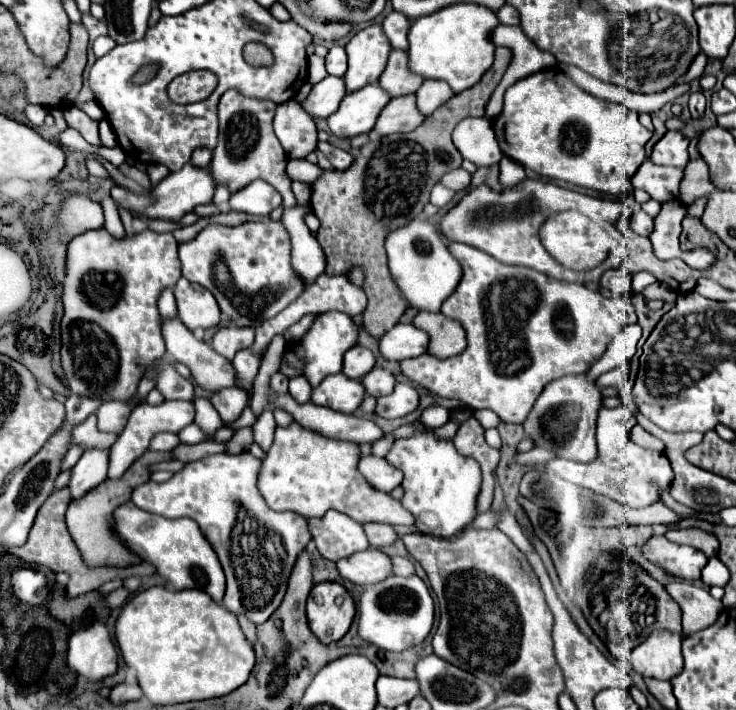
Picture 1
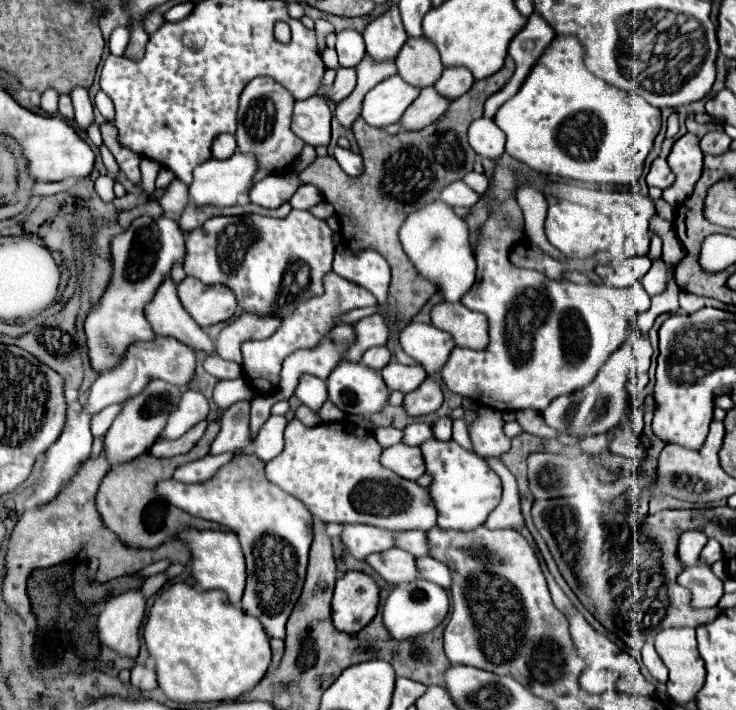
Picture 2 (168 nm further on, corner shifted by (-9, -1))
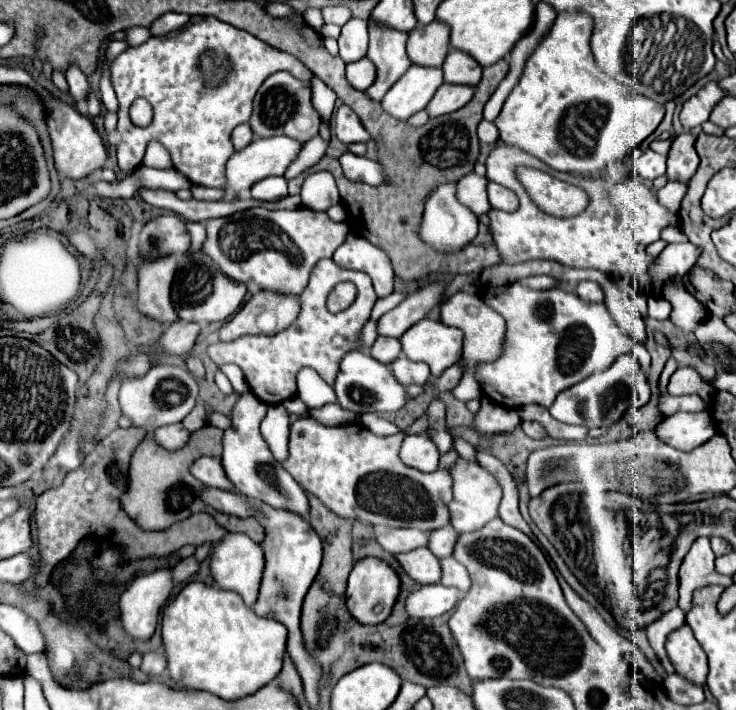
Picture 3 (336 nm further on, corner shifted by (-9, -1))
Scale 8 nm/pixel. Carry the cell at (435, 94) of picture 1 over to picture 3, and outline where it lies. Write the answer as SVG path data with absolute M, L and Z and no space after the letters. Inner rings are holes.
M460 50L448 52L442 70L444 70L444 82L450 82L450 84L476 86L482 76L480 64L476 64L476 60L472 60L472 56L468 56L468 52L460 52Z

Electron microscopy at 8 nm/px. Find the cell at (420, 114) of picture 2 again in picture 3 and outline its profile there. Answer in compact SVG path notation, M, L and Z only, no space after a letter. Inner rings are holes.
M442 84L438 88L438 92L434 94L434 98L430 100L430 104L426 106L426 110L430 112L430 116L442 116L442 114L450 114L460 110L464 104L468 104L468 100L472 100L476 86L456 86L456 84Z

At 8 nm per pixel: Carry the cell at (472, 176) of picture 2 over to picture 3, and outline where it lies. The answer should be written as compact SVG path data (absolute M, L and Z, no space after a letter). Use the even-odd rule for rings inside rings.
M490 182L488 184L488 198L490 198L490 204L492 208L498 208L498 210L504 210L504 212L514 212L518 208L518 198L512 190L496 184L496 182Z

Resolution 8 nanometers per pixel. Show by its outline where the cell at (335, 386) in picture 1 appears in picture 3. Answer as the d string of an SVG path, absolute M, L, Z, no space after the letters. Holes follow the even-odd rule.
M354 350L344 356L340 362L340 372L334 384L338 404L342 408L354 410L356 414L366 414L366 412L396 412L400 410L408 396L406 396L406 386L398 384L398 380L392 376L392 370L388 364L380 364L376 358L372 358L366 352Z

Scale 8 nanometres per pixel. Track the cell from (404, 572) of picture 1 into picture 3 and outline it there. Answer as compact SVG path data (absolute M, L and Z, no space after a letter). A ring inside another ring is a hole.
M442 558L440 562L442 562L442 584L468 592L468 588L472 586L472 580L464 564L460 564L456 558Z

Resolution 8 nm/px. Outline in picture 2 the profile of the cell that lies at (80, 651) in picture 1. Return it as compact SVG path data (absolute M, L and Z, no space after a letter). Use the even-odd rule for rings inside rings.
M138 590L110 598L98 616L98 642L120 656L136 658L140 648L138 628L144 620L146 598Z

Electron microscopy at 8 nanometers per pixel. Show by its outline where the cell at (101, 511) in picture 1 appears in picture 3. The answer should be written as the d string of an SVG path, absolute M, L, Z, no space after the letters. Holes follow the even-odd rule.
M210 424L202 426L200 430L194 432L194 436L188 440L186 446L182 446L174 452L162 448L154 438L152 440L146 438L132 454L128 492L120 500L126 514L130 518L134 518L136 524L144 530L166 530L174 522L184 520L196 512L208 512L216 518L216 522L220 526L228 528L228 532L242 532L242 534L248 534L254 542L262 542L264 528L256 518L236 518L236 516L216 512L214 508L208 508L208 504L204 504L200 500L200 492L202 492L204 484L190 474L190 466L200 456L220 456L222 454L222 434L224 432L216 426L210 426Z

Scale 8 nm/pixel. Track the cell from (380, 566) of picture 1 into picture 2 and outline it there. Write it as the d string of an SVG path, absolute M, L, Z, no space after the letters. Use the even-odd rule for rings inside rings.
M390 548L372 554L366 558L366 564L370 564L388 584L402 584L416 578L416 566L412 554L400 548Z

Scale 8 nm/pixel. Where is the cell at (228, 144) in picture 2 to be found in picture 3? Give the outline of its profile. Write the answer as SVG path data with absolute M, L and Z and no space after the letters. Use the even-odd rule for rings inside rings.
M240 124L234 128L232 132L232 144L236 150L246 148L252 142L252 128L248 128L248 124Z

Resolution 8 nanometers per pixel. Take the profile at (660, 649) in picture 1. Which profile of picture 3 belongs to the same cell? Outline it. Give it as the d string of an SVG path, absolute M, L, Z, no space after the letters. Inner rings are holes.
M682 626L670 634L666 642L666 650L678 674L704 686L708 674L708 660L688 626Z

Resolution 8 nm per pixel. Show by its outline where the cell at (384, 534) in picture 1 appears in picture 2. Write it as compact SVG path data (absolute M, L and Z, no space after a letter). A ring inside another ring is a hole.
M422 530L396 532L396 546L398 546L398 548L404 548L406 552L412 552L412 556L414 556L414 558L428 556L426 532L422 532Z

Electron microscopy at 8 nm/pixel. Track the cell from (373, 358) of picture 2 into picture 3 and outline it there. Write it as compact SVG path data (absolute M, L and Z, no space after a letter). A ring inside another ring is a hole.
M378 336L378 340L374 342L374 346L370 348L370 354L376 356L376 360L390 364L394 362L402 352L402 344L398 338L386 338L386 336Z

